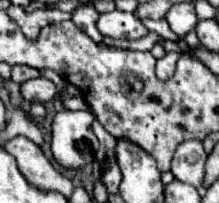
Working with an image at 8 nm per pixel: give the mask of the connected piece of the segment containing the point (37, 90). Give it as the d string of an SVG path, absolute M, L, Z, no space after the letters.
M33 78L21 84L21 96L29 102L49 102L53 100L57 88L47 78Z

